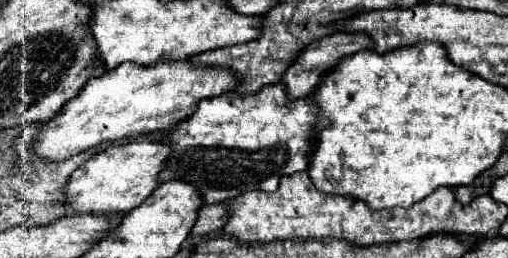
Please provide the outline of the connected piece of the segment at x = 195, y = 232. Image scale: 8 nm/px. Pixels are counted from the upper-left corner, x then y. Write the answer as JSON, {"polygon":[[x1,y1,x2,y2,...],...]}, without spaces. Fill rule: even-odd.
{"polygon":[[211,204,211,206,201,206,199,216,189,232,189,236,201,238,211,232,217,232,223,228,227,222,227,204]]}

